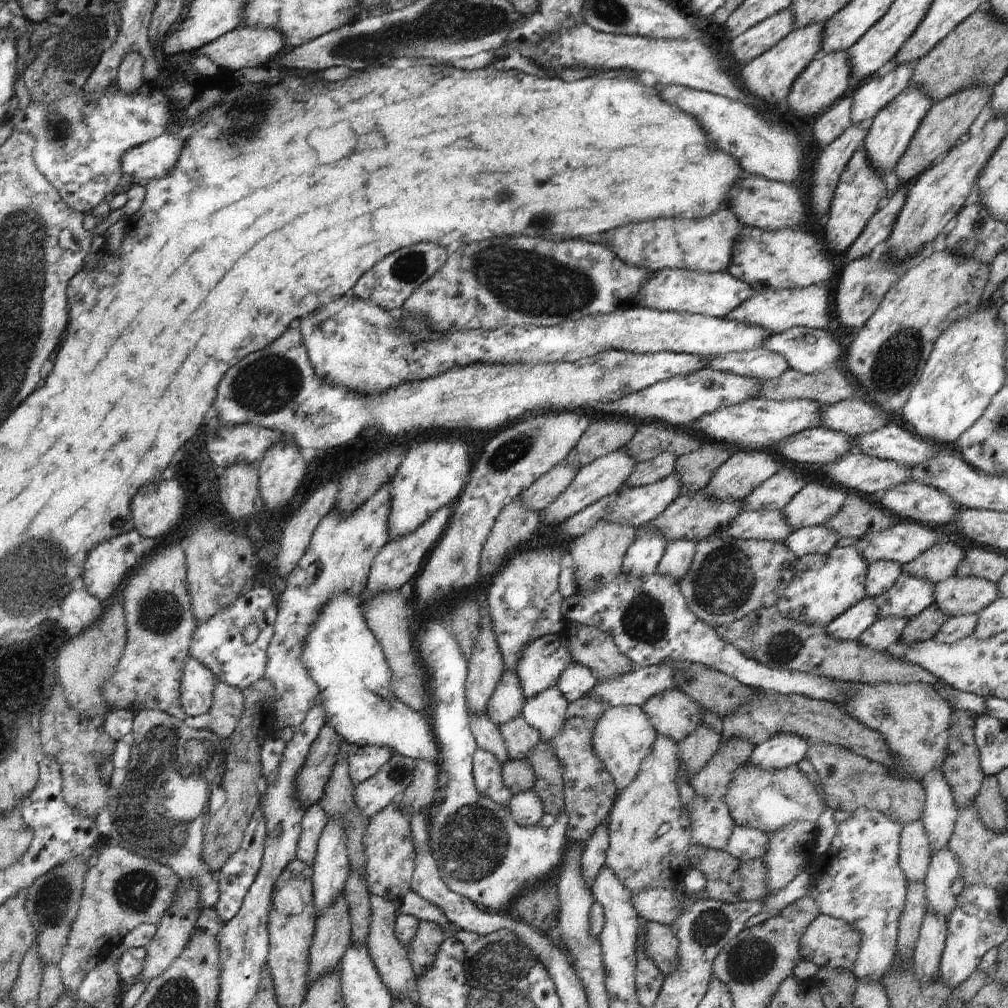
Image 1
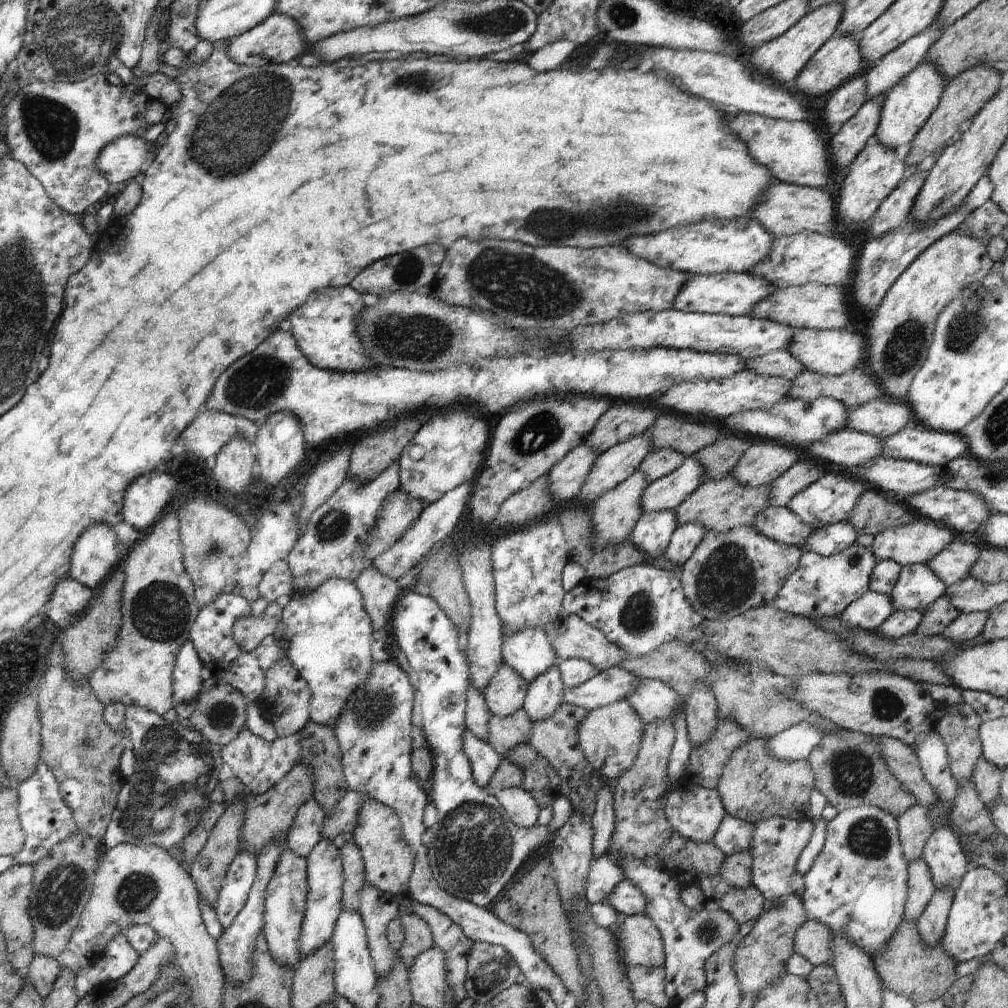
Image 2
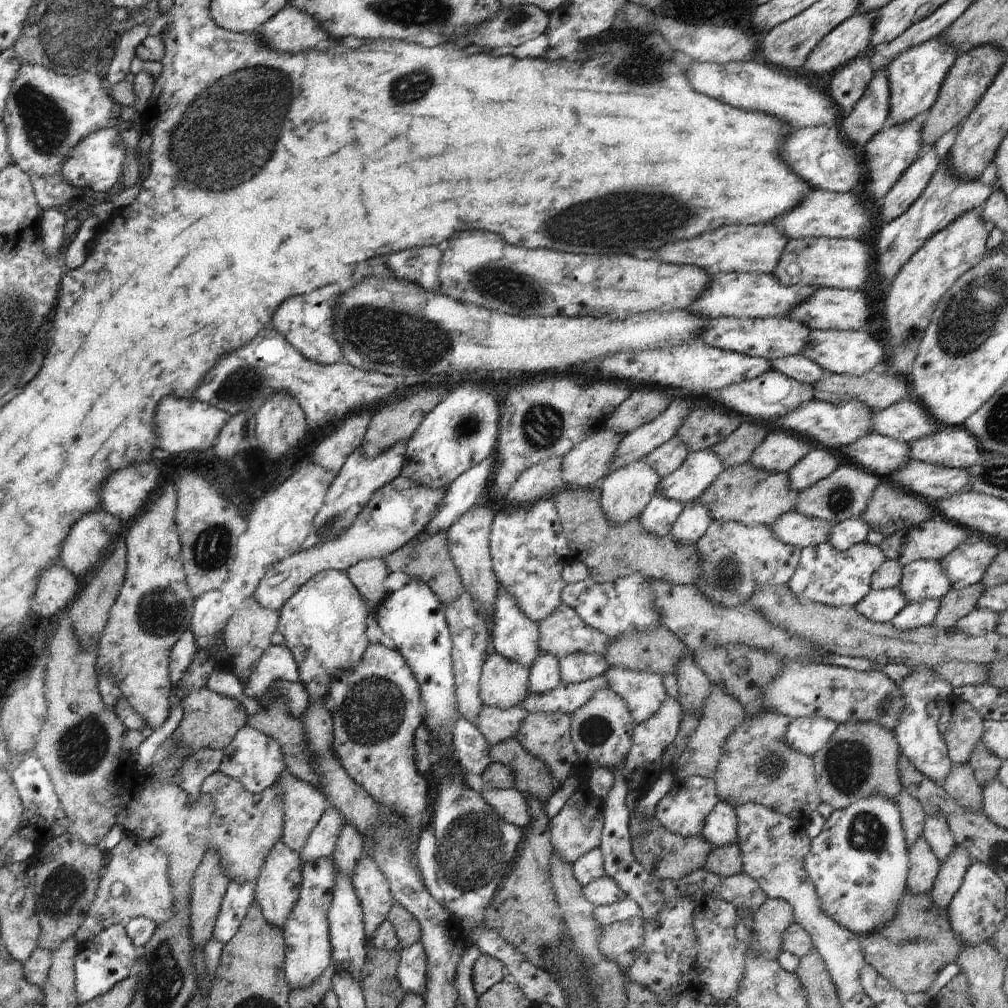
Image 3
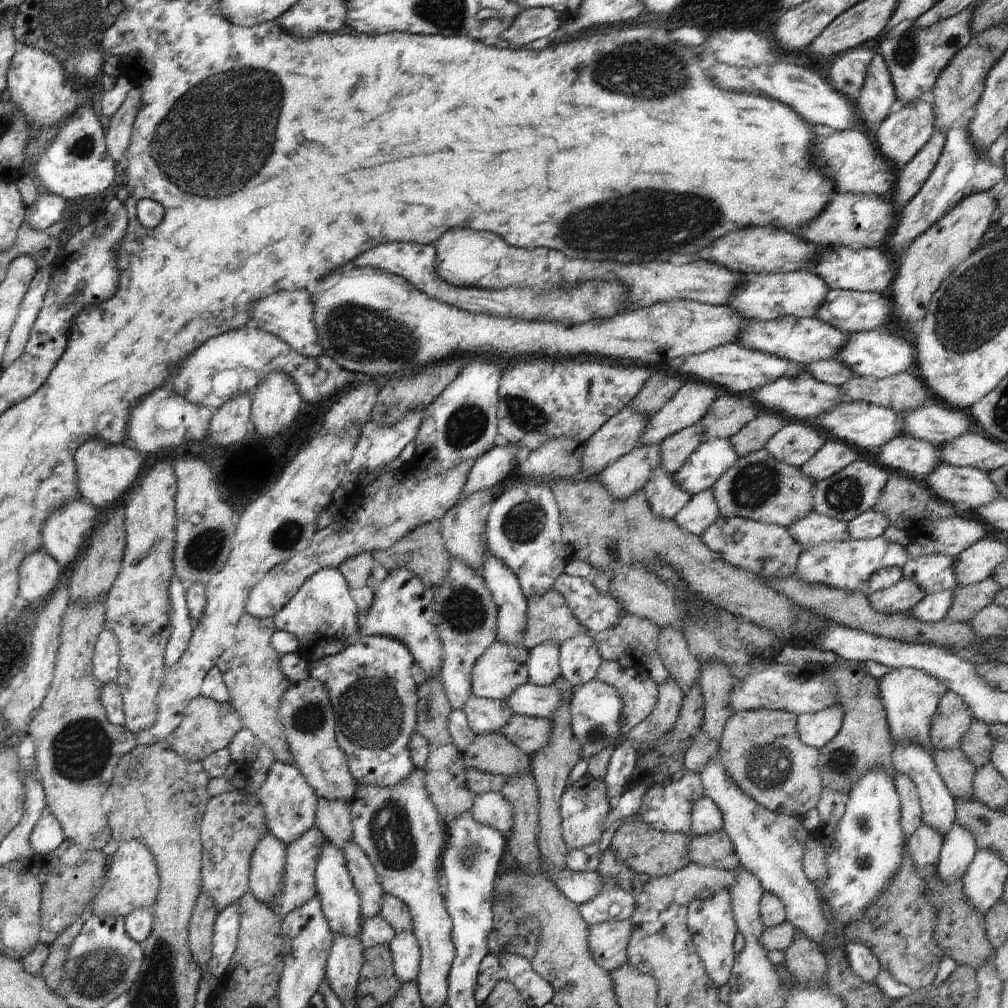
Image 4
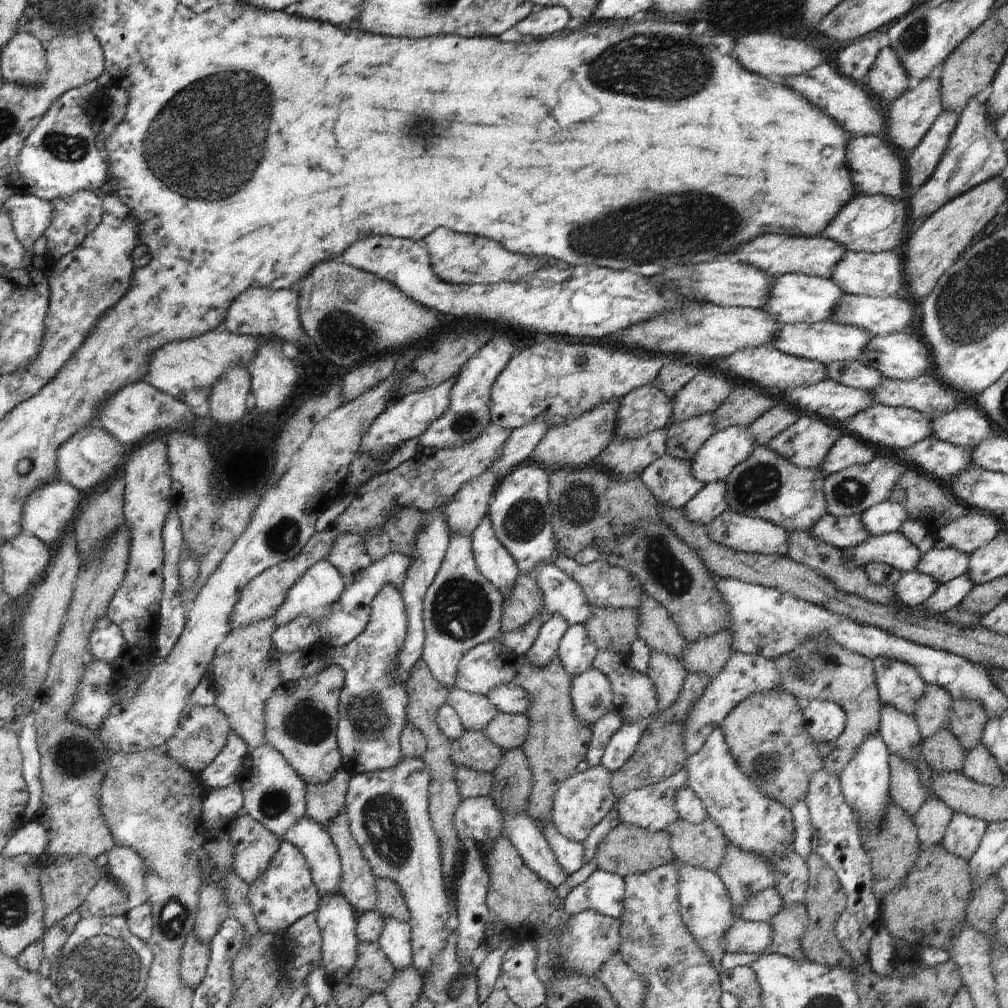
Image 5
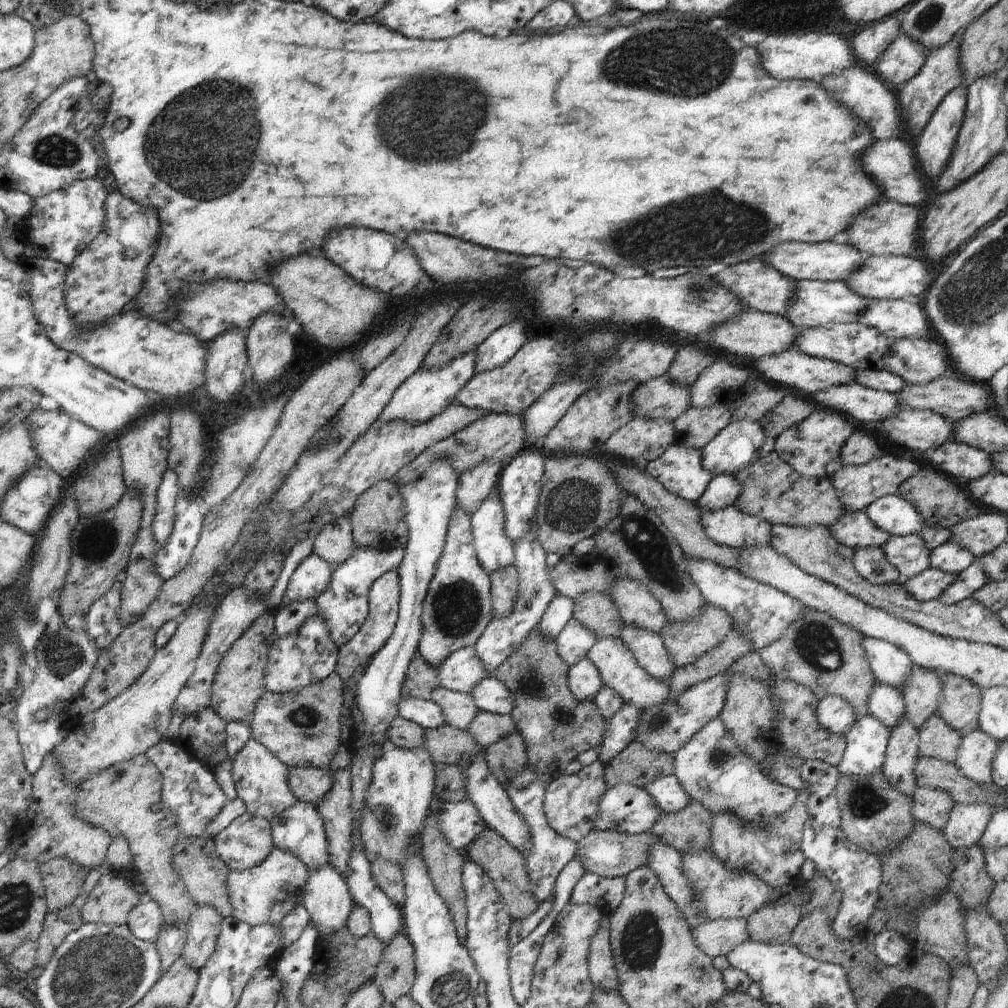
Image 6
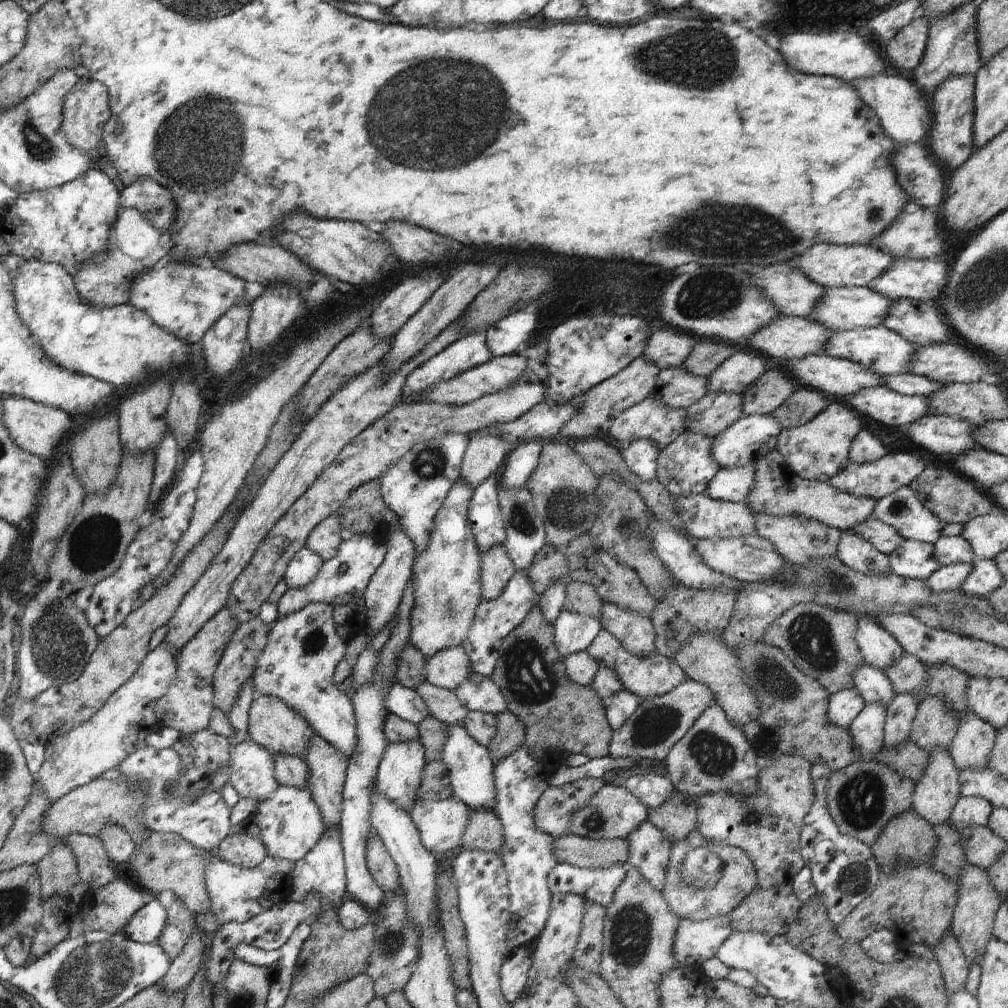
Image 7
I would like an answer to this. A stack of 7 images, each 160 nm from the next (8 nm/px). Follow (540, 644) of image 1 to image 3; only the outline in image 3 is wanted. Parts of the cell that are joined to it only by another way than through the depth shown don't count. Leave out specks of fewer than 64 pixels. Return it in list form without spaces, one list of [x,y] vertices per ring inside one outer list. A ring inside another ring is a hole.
[[[500,586],[493,615],[492,646],[495,652],[530,670],[535,658],[542,652],[538,623],[530,620],[518,608],[515,598]]]

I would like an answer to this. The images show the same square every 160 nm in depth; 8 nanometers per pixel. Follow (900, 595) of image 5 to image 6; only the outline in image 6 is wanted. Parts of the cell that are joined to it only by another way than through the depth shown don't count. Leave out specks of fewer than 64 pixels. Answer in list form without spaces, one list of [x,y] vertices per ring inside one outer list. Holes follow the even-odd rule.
[[[928,567],[912,578],[904,578],[901,585],[916,600],[929,601],[938,599],[957,578],[958,574],[950,574],[934,567]]]

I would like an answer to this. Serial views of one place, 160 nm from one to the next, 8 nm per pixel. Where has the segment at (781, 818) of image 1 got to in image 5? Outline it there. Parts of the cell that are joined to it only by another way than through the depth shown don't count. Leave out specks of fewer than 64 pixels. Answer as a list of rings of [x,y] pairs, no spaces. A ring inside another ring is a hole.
[[[766,690],[742,700],[719,727],[732,757],[750,782],[790,810],[796,802],[805,801],[810,776],[823,768],[816,743],[804,730],[802,714],[800,700],[792,694]]]

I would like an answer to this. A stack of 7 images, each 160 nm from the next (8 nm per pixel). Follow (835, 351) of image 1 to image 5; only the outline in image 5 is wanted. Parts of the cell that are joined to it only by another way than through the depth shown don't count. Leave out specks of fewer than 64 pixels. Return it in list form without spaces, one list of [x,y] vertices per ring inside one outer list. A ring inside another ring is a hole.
[[[909,330],[872,338],[866,344],[866,350],[862,352],[860,359],[863,366],[878,370],[886,379],[904,381],[924,376],[933,362],[934,358],[932,358],[929,346],[925,342],[913,338]]]

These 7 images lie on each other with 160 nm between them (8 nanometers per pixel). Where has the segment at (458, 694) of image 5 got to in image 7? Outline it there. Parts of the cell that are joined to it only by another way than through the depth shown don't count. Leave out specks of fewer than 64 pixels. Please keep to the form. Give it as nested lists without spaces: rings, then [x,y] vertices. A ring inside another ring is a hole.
[[[426,680],[414,688],[426,703],[429,714],[448,725],[463,724],[468,709],[458,700],[454,691],[437,687]]]

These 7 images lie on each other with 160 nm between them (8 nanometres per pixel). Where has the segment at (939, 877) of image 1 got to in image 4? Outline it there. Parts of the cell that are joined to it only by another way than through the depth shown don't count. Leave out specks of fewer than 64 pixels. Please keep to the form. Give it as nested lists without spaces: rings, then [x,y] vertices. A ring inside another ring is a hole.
[[[893,741],[893,765],[896,771],[903,772],[916,785],[923,812],[922,822],[944,836],[954,826],[956,820],[955,798],[946,788],[941,774],[938,774],[933,756],[927,753],[918,743]]]

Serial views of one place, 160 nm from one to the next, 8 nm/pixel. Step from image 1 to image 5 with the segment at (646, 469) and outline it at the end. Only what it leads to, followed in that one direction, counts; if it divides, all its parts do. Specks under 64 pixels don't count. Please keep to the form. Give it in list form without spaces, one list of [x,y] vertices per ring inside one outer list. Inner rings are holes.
[[[710,412],[666,428],[666,452],[678,460],[691,460],[701,450],[704,442],[717,431],[714,414]]]

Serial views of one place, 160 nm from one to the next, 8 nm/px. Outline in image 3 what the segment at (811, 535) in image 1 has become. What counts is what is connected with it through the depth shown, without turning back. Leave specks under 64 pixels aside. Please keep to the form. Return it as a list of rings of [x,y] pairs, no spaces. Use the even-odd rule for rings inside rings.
[[[861,516],[849,518],[833,524],[826,543],[830,544],[834,550],[844,552],[855,544],[864,543],[870,532],[870,527]]]

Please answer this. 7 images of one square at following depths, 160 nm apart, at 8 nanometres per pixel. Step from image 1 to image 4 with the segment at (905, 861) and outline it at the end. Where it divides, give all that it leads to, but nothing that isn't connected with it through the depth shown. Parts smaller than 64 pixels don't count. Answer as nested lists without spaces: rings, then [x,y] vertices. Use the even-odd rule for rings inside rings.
[[[896,771],[893,781],[900,797],[900,826],[906,838],[909,839],[923,823],[920,797],[914,782],[903,772]]]

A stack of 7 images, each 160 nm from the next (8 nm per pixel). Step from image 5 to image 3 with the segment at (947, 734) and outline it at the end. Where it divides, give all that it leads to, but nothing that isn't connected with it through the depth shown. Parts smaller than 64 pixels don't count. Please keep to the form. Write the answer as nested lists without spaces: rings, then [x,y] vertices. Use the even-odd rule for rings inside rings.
[[[969,763],[951,765],[943,787],[960,807],[969,811],[982,810],[983,788],[976,782]]]

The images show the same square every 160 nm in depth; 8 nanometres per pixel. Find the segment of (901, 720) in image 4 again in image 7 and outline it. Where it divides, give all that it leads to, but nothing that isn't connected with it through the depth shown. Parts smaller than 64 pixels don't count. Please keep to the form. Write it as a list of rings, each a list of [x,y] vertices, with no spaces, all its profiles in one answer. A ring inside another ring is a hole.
[[[858,616],[857,625],[855,639],[863,659],[871,667],[885,671],[905,653],[900,643],[874,618]]]

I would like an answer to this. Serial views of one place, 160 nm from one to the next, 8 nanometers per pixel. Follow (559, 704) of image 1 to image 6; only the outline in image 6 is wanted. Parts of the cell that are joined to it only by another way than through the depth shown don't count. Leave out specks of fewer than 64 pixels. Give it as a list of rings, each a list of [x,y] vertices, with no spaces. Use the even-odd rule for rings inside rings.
[[[556,595],[554,600],[544,611],[537,629],[544,635],[545,639],[552,640],[562,632],[562,629],[573,617],[575,602],[564,595]]]

